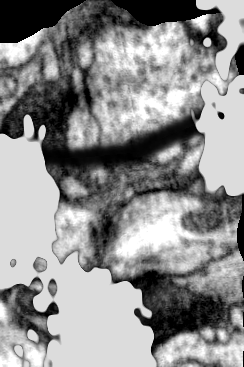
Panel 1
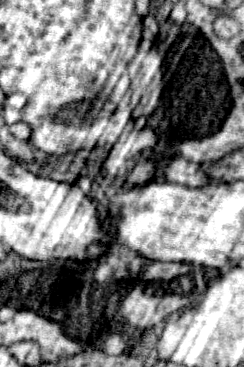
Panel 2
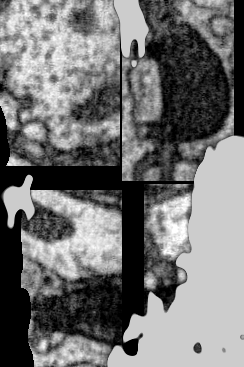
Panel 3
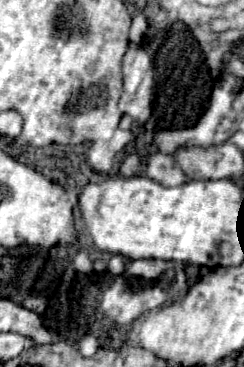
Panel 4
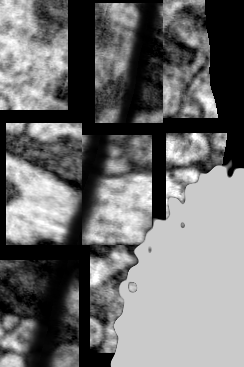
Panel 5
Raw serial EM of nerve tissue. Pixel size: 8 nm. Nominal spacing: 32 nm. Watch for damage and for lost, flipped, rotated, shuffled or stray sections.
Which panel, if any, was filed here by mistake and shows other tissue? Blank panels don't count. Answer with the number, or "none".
none

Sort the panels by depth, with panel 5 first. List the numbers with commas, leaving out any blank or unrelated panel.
5, 4, 3, 2, 1

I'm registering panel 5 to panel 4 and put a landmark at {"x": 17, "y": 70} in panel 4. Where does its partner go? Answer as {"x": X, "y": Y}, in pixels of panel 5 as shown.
{"x": 5, "y": 57}

